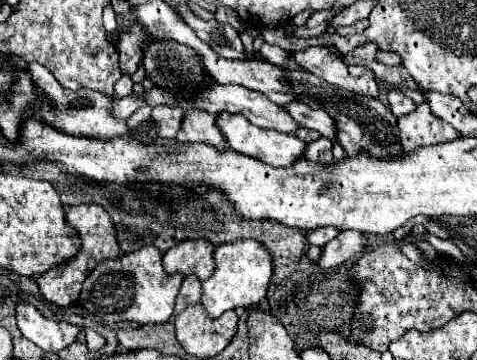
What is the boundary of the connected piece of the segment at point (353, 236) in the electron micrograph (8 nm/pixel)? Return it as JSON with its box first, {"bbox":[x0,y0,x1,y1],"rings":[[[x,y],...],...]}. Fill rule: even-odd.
{"bbox":[316,230,366,272],"rings":[[[342,230],[334,240],[330,240],[322,248],[322,256],[316,262],[316,266],[326,272],[330,268],[336,268],[348,260],[354,260],[366,250],[366,240],[360,232],[354,230]]]}

